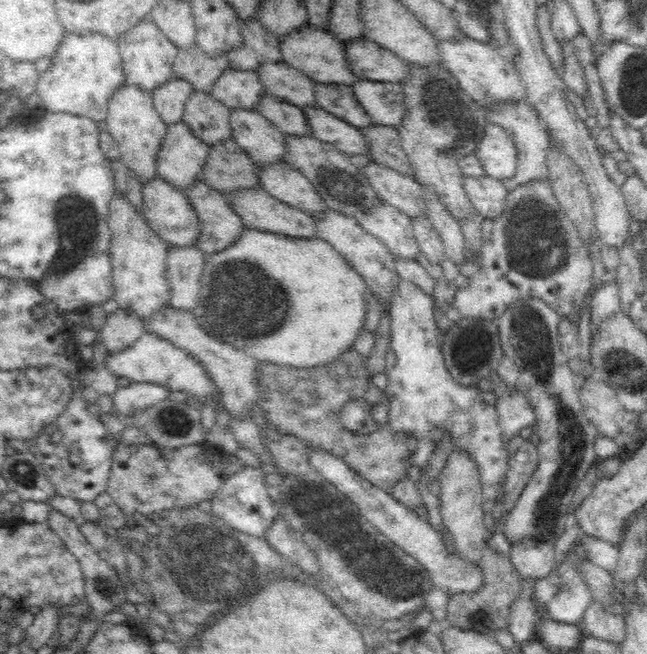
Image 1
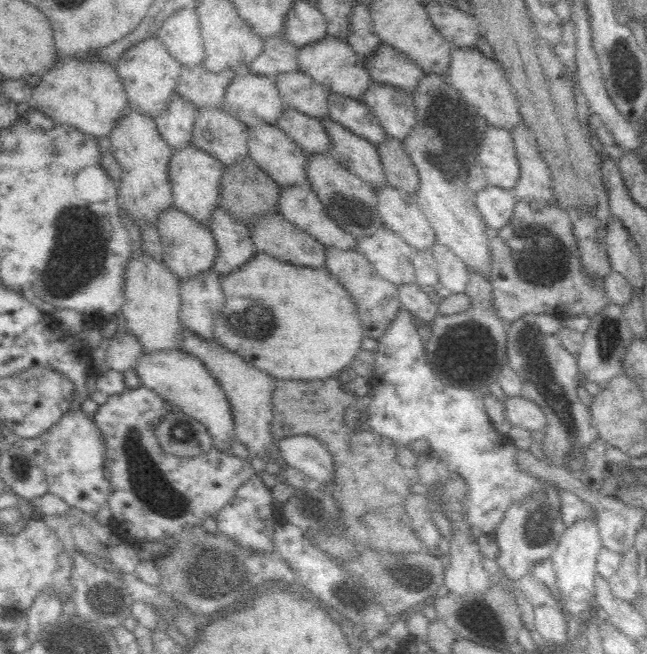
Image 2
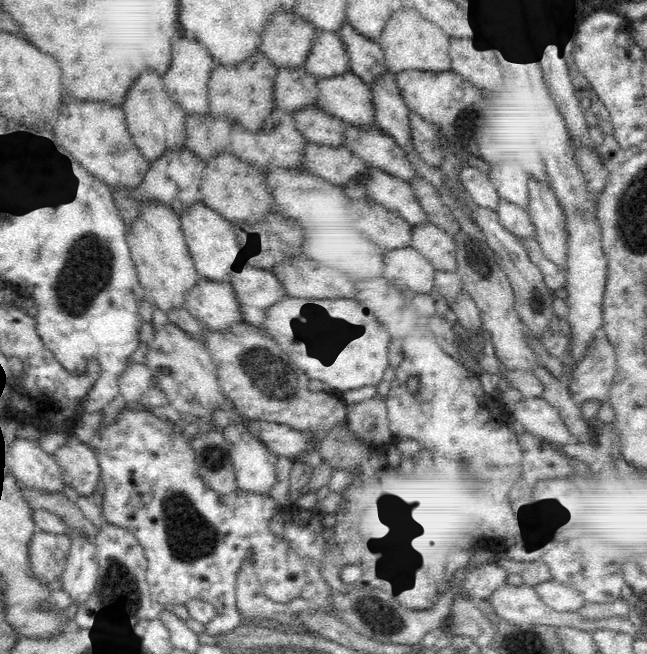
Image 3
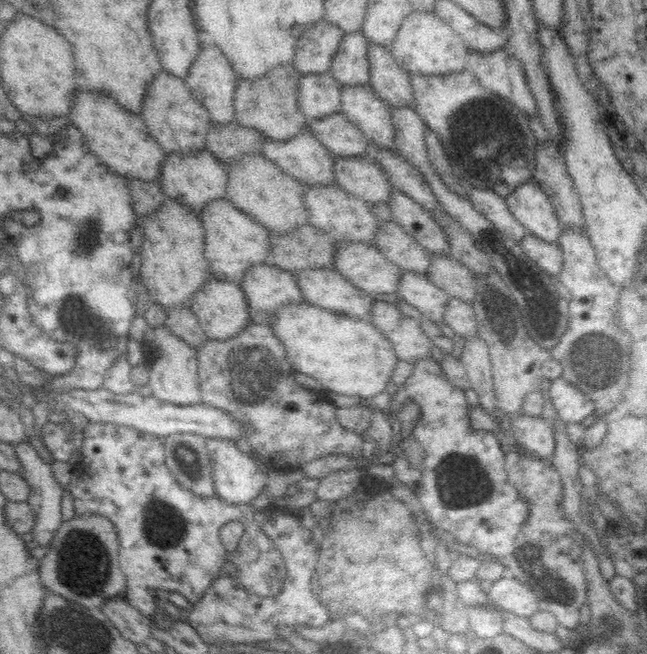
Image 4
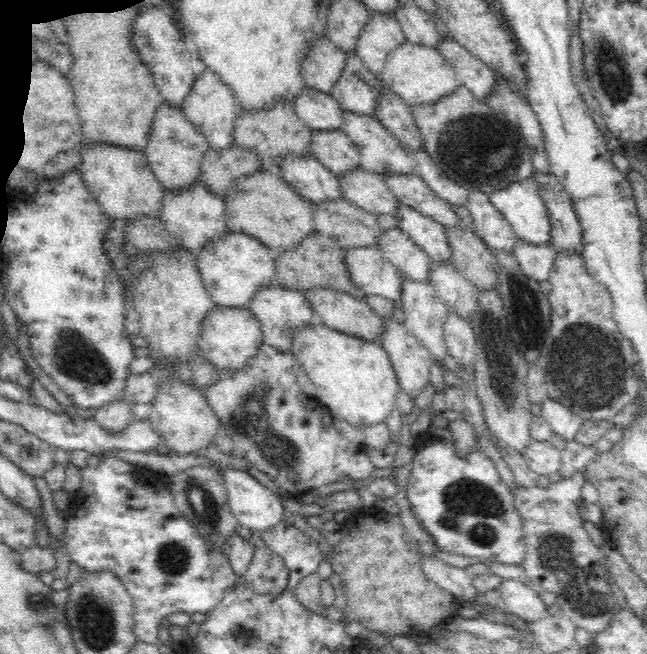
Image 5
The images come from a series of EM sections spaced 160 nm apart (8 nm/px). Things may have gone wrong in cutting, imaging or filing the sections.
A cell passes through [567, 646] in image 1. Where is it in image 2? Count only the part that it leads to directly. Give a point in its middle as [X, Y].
[550, 623]

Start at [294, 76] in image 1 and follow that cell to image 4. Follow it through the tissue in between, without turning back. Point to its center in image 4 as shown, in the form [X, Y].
[342, 139]

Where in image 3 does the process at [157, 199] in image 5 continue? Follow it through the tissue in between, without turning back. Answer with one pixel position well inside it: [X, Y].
[96, 134]

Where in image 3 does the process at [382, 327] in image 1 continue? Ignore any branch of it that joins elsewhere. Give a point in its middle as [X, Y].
[397, 315]

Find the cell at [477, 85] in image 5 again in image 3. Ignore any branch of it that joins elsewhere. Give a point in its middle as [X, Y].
[456, 23]

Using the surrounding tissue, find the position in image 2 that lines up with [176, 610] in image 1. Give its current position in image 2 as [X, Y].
[171, 609]

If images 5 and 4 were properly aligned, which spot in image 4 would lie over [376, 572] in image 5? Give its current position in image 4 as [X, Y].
[372, 566]

